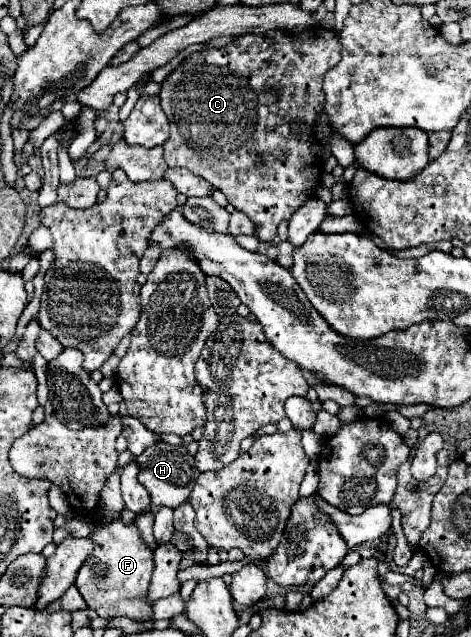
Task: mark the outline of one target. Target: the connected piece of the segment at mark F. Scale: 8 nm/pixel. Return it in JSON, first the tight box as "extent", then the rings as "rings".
{"extent":[75,516,153,620],"rings":[[[115,516],[103,528],[93,530],[93,554],[79,568],[75,586],[81,592],[89,608],[101,618],[127,616],[133,620],[151,620],[151,606],[147,604],[147,588],[153,574],[153,550],[141,542],[135,524],[123,524],[121,516]]]}

